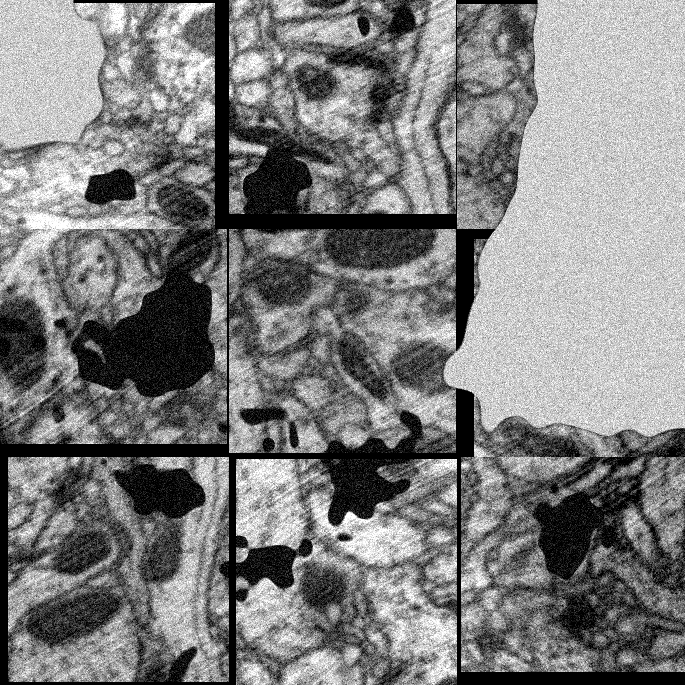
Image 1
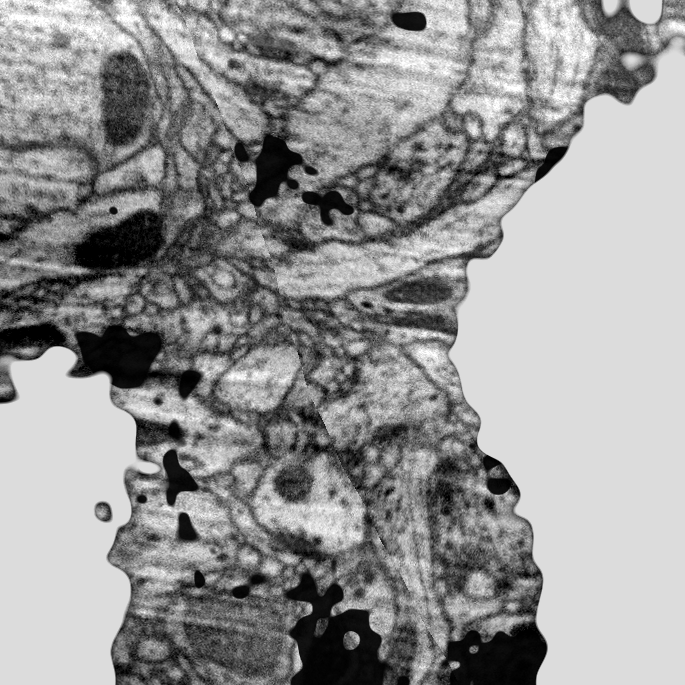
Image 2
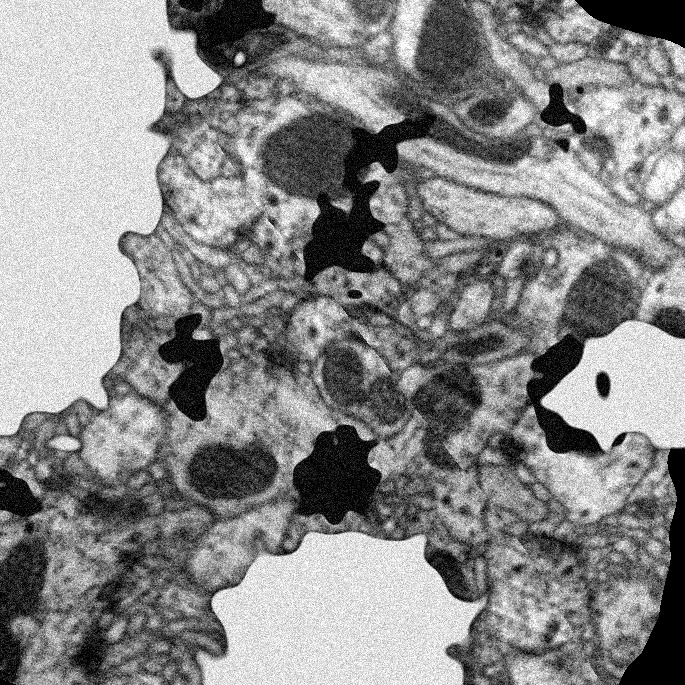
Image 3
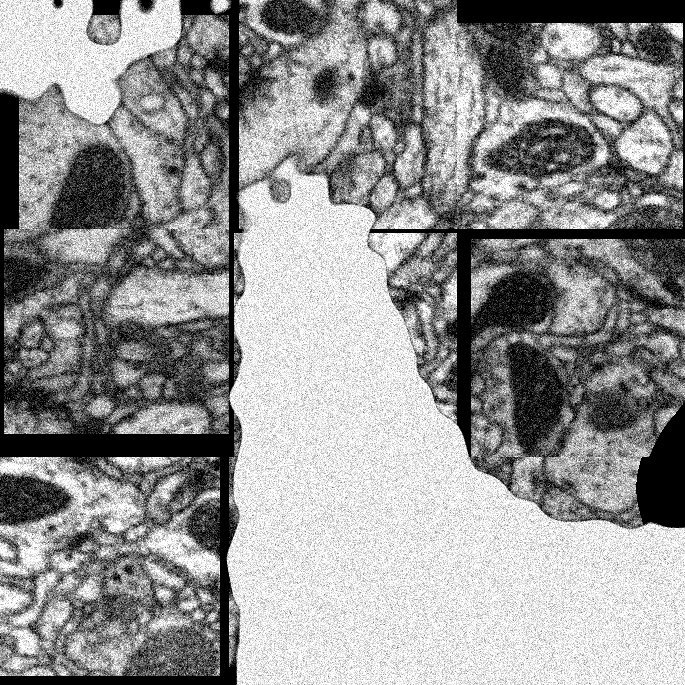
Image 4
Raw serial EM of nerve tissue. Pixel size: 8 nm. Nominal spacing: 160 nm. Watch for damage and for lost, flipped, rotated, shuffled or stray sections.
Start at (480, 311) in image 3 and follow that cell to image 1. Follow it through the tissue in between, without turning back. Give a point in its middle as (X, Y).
(315, 391)

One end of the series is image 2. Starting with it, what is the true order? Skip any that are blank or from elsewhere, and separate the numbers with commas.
2, 4, 1, 3

